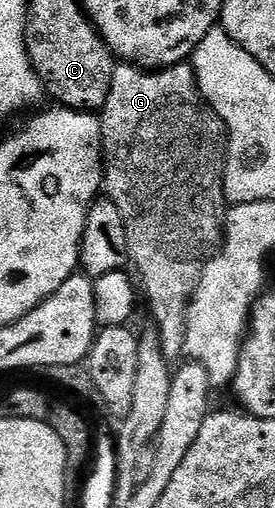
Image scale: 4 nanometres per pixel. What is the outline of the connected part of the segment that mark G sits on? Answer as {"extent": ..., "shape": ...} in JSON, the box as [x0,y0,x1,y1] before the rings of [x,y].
{"extent":[98,62,228,362],"shape":[[[127,62],[117,63],[112,72],[110,94],[98,119],[100,140],[104,144],[102,188],[107,199],[118,206],[118,214],[122,214],[131,267],[136,267],[135,275],[142,285],[143,299],[144,296],[148,299],[151,323],[160,336],[164,357],[172,362],[184,351],[188,305],[196,293],[200,271],[221,247],[224,238],[224,164],[228,160],[224,123],[200,95],[196,72],[188,62],[159,70],[145,70]]]}

